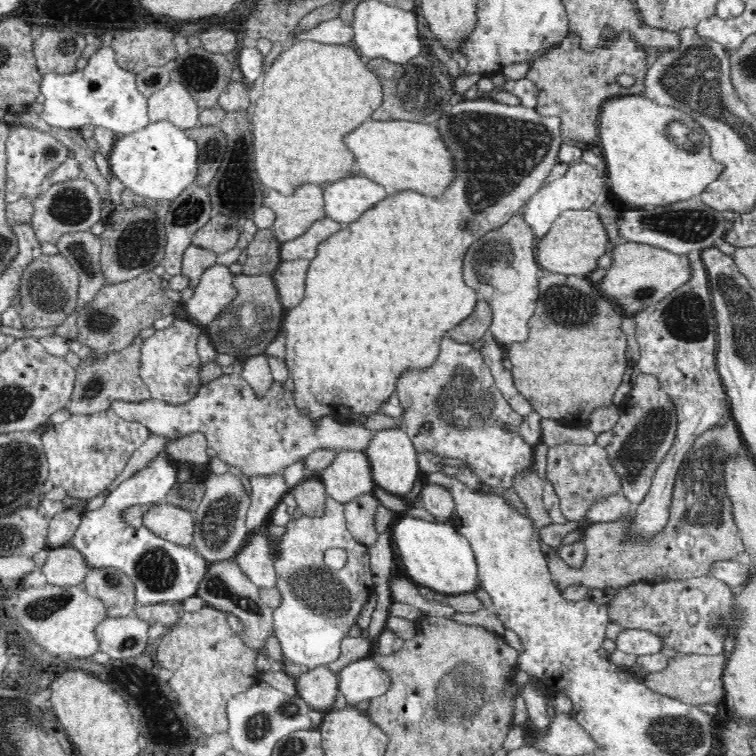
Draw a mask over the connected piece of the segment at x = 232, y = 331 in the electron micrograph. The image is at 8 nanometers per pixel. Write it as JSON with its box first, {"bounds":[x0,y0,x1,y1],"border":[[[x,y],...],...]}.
{"bounds":[201,272,284,368],"border":[[[242,272],[233,276],[232,284],[237,295],[218,318],[201,324],[201,327],[203,332],[208,334],[217,353],[234,356],[243,368],[248,357],[265,355],[268,344],[281,333],[280,323],[284,306],[279,300],[274,279],[270,275],[246,275]]]}

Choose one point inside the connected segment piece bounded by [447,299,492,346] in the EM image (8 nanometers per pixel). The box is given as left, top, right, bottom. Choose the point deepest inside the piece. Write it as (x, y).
(471, 329)

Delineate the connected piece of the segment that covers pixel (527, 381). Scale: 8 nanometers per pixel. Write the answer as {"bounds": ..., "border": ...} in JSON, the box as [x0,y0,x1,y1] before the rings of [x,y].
{"bounds":[504,268,629,427],"border":[[[540,268],[539,272],[539,295],[535,302],[535,310],[527,322],[527,338],[510,343],[510,346],[506,346],[504,354],[510,362],[510,374],[516,389],[542,419],[554,419],[562,424],[582,427],[595,408],[616,405],[613,404],[613,392],[624,378],[625,366],[629,363],[626,359],[628,340],[620,329],[622,320],[628,317],[628,314],[623,314],[609,298],[595,292],[584,278],[544,268]]]}

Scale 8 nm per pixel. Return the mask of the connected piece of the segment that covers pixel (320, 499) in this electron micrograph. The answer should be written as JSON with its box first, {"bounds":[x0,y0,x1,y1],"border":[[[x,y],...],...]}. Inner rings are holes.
{"bounds":[289,474,327,514],"border":[[[314,474],[292,487],[289,492],[294,496],[298,509],[303,510],[306,514],[323,514],[327,492],[321,479]]]}

